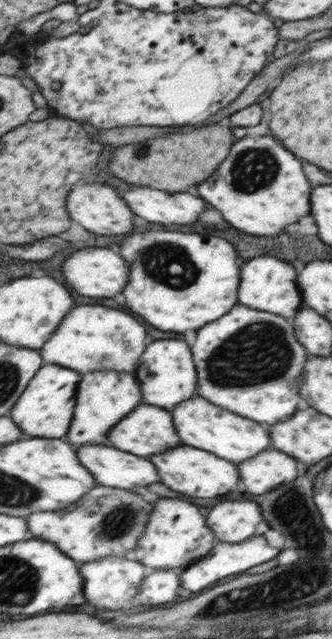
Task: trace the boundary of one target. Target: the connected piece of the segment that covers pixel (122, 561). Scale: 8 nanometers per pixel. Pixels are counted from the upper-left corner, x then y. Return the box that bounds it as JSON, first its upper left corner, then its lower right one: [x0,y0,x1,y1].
[81,556,150,610]

